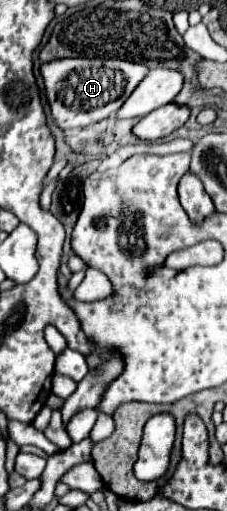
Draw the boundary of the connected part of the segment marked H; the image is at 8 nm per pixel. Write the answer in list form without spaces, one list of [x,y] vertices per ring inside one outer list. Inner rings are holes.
[[[56,59],[40,67],[52,117],[60,129],[88,127],[116,113],[146,77],[148,67],[122,59]]]

